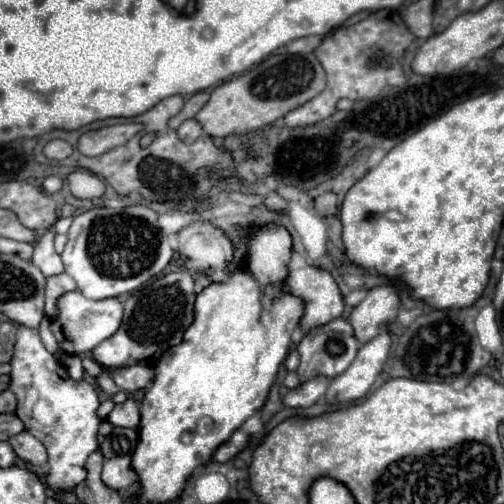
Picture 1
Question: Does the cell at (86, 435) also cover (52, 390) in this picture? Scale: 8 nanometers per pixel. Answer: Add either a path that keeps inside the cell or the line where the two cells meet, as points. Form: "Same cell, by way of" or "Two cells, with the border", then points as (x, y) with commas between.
Same cell, by way of (90, 424), (83, 412)

